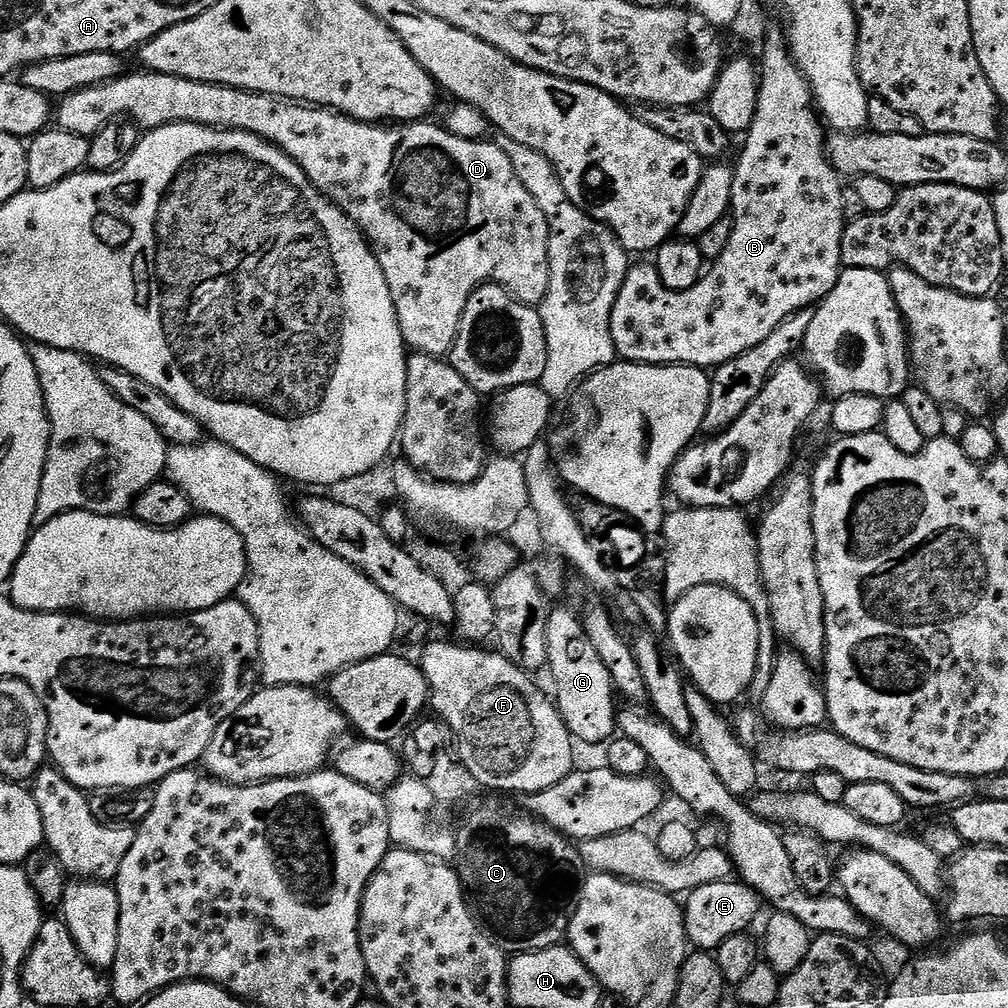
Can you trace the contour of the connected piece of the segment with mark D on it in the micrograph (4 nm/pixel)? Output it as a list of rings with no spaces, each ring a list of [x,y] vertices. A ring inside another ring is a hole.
[[[147,70],[139,71],[129,71],[127,74],[119,76],[117,80],[83,88],[63,97],[54,108],[54,120],[59,131],[91,138],[96,136],[98,130],[102,130],[102,126],[106,126],[111,120],[127,118],[133,124],[139,124],[144,130],[161,128],[167,124],[201,124],[207,128],[232,128],[235,132],[249,132],[264,140],[269,140],[271,144],[283,150],[308,175],[309,182],[327,200],[337,204],[358,225],[360,232],[368,241],[368,245],[372,247],[372,253],[378,258],[378,266],[382,266],[382,274],[386,274],[386,286],[390,286],[390,298],[394,298],[394,310],[398,314],[398,326],[402,330],[402,338],[413,353],[421,356],[447,357],[454,346],[454,338],[458,334],[460,319],[466,310],[466,302],[470,298],[470,294],[474,294],[474,290],[484,284],[500,284],[515,300],[521,300],[524,304],[539,306],[546,298],[550,286],[550,234],[552,231],[548,228],[546,214],[542,214],[538,202],[534,202],[534,198],[530,198],[530,190],[526,190],[526,186],[522,186],[518,174],[514,174],[514,166],[510,166],[510,158],[506,158],[506,154],[502,154],[502,150],[495,142],[489,142],[487,139],[458,138],[454,134],[450,134],[447,128],[439,123],[436,125],[428,124],[432,122],[404,122],[399,126],[377,126],[366,124],[363,120],[352,120],[349,116],[342,116],[339,112],[333,112],[326,108],[298,104],[295,100],[281,100],[278,96],[264,96],[261,92],[247,92],[221,84],[207,84],[201,80],[187,80]]]

